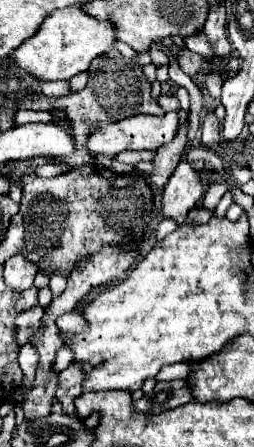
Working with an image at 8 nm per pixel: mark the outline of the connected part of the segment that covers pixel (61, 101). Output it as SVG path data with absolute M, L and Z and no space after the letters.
M112 49L100 57L96 57L90 65L90 77L88 85L72 95L66 97L46 97L38 95L38 105L40 111L52 111L60 109L70 115L72 127L75 134L76 151L66 157L58 157L58 161L65 161L71 168L80 167L92 163L92 157L86 149L88 139L88 129L98 123L114 123L124 117L140 115L140 113L150 113L150 115L164 115L166 111L158 105L158 101L152 95L152 83L144 77L142 69L130 61L126 61L118 49Z

